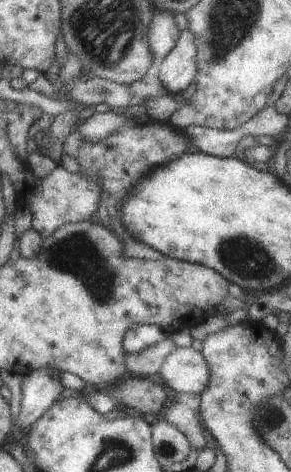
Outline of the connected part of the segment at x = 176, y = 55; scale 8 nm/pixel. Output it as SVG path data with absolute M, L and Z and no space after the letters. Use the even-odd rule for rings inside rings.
M184 29L180 31L175 47L157 67L158 77L167 93L175 95L191 85L197 71L195 57L197 57L195 35L189 29Z

